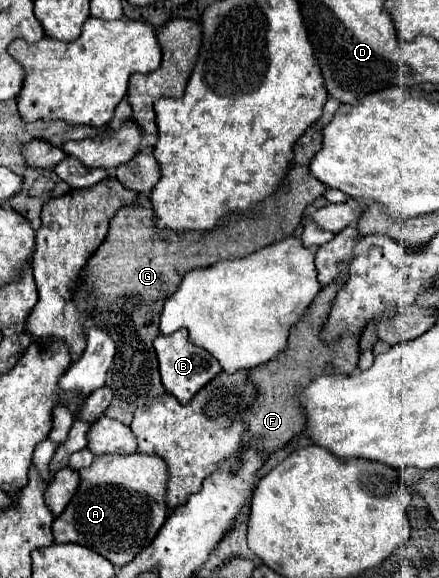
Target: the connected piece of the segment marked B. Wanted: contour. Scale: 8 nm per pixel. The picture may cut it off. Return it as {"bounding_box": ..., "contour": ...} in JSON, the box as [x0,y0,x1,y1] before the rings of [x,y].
{"bounding_box":[153,328,221,404],"contour":[[[185,328],[169,334],[169,336],[163,336],[159,334],[155,340],[153,340],[153,346],[155,346],[155,352],[157,352],[157,358],[159,358],[159,372],[161,372],[161,380],[163,380],[163,386],[167,392],[171,392],[181,404],[185,404],[187,400],[191,400],[195,396],[195,392],[199,392],[217,372],[221,372],[221,366],[219,362],[215,362],[215,358],[189,342],[189,332]]]}

